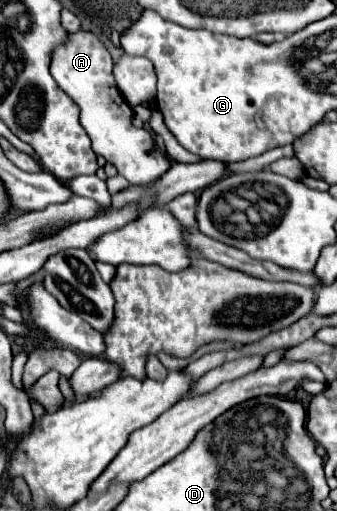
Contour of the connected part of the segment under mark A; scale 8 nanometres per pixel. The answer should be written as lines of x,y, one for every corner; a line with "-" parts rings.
83,29
77,33
67,33
67,41
53,49
51,75
57,85
79,105
79,121
93,143
93,151
105,157
107,163
113,163
119,175
123,175
131,185
147,185
167,173
171,163
157,149
149,131
133,127
133,111
121,97
113,79
113,59
97,35

